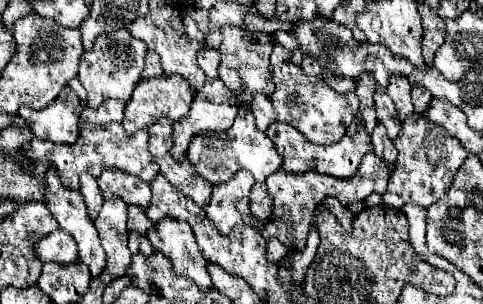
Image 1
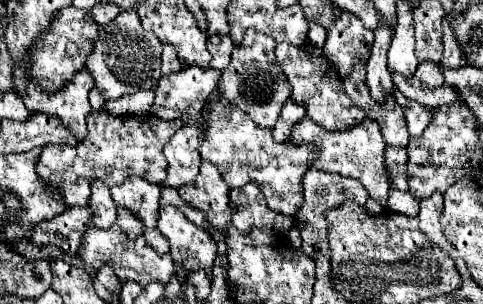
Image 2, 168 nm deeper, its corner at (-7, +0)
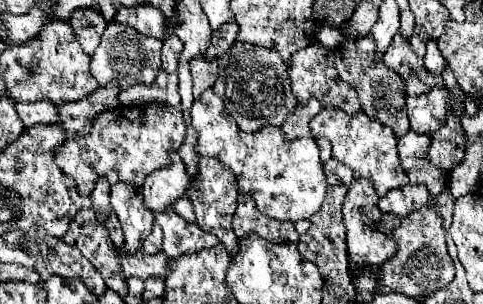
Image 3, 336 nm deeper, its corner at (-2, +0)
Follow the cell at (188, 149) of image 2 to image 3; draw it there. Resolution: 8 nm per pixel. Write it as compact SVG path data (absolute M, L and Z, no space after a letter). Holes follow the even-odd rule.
M171 155L171 167L153 171L147 175L143 185L143 205L151 211L165 211L171 203L175 203L181 195L185 195L189 187L189 175L185 173L185 165L181 157Z

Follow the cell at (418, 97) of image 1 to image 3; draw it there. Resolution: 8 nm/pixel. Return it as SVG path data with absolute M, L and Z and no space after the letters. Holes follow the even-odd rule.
M431 39L431 41L427 43L425 67L427 67L427 71L431 71L433 75L441 75L441 73L443 73L443 69L445 69L443 55L441 55L441 51L439 51L439 47L437 47L437 41L435 41L435 39Z

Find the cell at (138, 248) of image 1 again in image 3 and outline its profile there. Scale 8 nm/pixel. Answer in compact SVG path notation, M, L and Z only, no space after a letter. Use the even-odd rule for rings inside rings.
M155 223L153 229L151 229L151 235L143 243L143 251L147 251L147 253L159 253L161 251L161 243L163 243L163 231Z

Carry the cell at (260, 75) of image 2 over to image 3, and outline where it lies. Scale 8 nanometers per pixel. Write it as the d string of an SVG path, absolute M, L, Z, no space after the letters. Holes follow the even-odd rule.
M235 41L233 47L219 57L219 75L213 91L223 99L227 113L243 131L259 131L265 125L281 127L285 117L297 107L287 65L281 55L275 49L265 49L243 41Z

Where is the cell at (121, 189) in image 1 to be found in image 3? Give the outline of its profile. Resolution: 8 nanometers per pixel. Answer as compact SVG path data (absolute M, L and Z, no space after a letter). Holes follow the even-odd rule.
M115 183L111 187L111 205L119 217L125 235L125 251L139 251L153 227L153 215L151 211L147 211L147 207L143 207L141 187L131 187L129 183Z

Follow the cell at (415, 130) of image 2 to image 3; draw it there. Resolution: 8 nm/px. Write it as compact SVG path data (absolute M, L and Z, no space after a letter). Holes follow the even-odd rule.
M433 87L429 93L423 93L419 97L407 97L405 107L411 121L411 129L415 133L435 133L445 125L449 113L465 113L465 101L451 97L445 87Z

